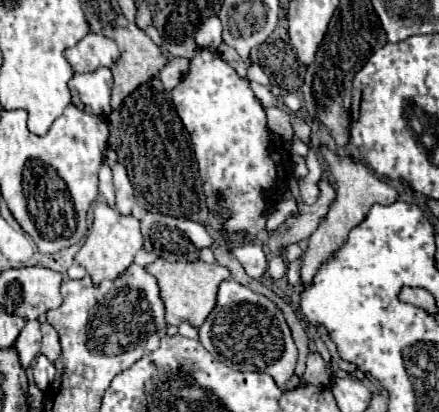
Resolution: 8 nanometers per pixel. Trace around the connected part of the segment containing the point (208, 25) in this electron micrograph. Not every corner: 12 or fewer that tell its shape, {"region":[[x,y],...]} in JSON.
{"region":[[208,17],[198,27],[194,41],[200,49],[218,49],[222,25]]}

